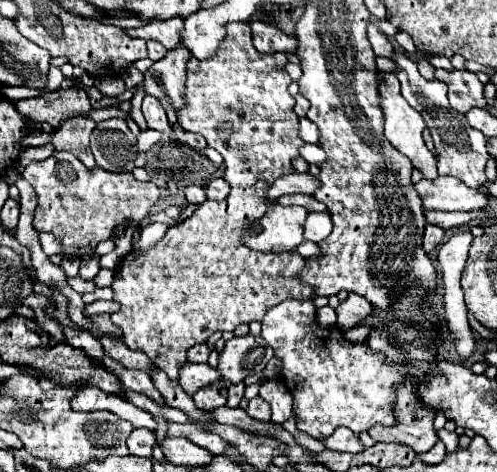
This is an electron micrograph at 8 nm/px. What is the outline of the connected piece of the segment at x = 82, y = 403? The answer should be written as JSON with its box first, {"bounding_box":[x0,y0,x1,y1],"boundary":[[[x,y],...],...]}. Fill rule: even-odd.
{"bounding_box":[72,385,158,431],"boundary":[[[90,385],[76,389],[76,395],[72,397],[72,409],[80,409],[80,411],[106,409],[106,411],[118,415],[120,419],[130,421],[134,427],[146,427],[146,429],[152,429],[152,431],[158,427],[150,413],[146,413],[140,407],[120,399],[118,395],[104,393],[102,389],[96,389],[96,387],[90,387]]]}

